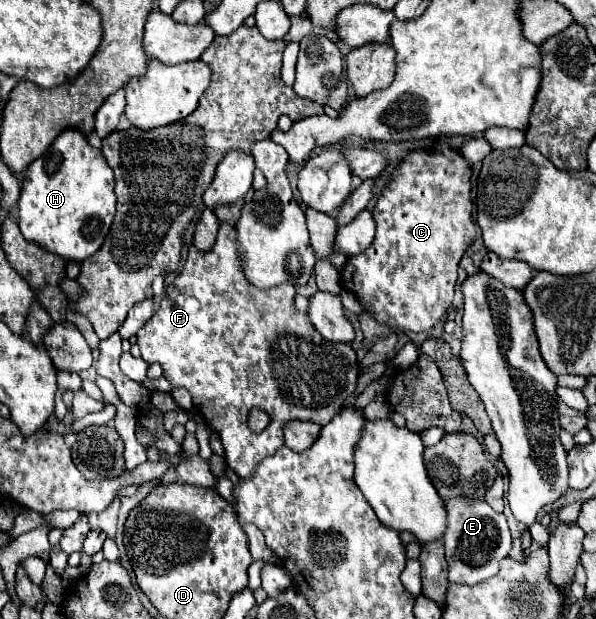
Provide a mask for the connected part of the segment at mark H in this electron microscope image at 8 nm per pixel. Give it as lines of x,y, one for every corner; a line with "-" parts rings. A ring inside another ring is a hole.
66,129
48,151
24,173
18,199
18,225
28,241
36,241
46,251
66,261
84,261
94,255
114,221
116,195
114,173
100,149
86,141
78,129

